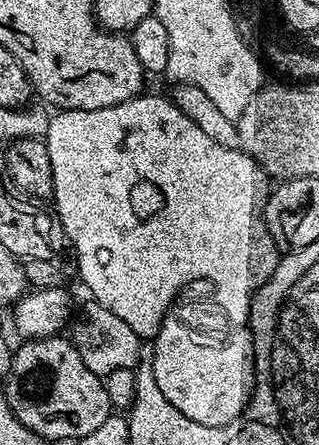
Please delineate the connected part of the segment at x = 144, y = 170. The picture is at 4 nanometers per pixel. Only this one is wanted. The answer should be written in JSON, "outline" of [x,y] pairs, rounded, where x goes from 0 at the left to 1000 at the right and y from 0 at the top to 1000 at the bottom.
{"outline":[[[442,211],[379,234],[361,234],[320,247],[188,247],[150,272],[144,321],[157,337],[157,373],[169,373],[169,427],[163,449],[176,458],[172,483],[182,503],[201,510],[207,528],[238,555],[238,593],[251,600],[251,620],[279,647],[285,672],[304,674],[332,697],[370,706],[420,751],[451,760],[486,757],[520,703],[542,690],[555,658],[577,638],[639,620],[668,620],[708,649],[708,679],[740,688],[790,688],[790,667],[859,616],[871,591],[871,553],[853,542],[837,508],[828,506],[828,465],[846,429],[843,398],[815,380],[793,351],[752,333],[683,328],[658,301],[608,283],[571,247],[539,231],[524,213],[464,216]]]}

